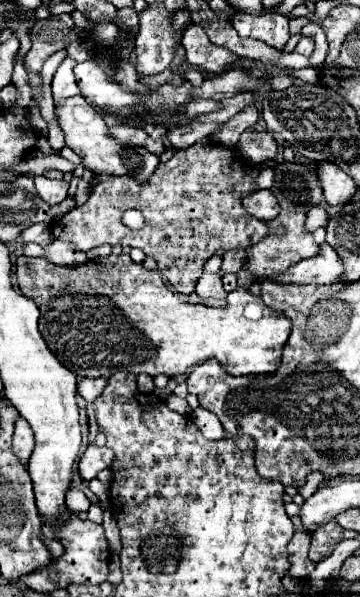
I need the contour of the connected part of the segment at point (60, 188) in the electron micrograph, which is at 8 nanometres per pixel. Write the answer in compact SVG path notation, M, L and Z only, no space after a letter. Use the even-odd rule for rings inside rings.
M40 175L34 179L34 183L36 183L38 195L48 205L58 205L68 197L68 183L66 181L56 181L56 179L48 179L48 177Z

